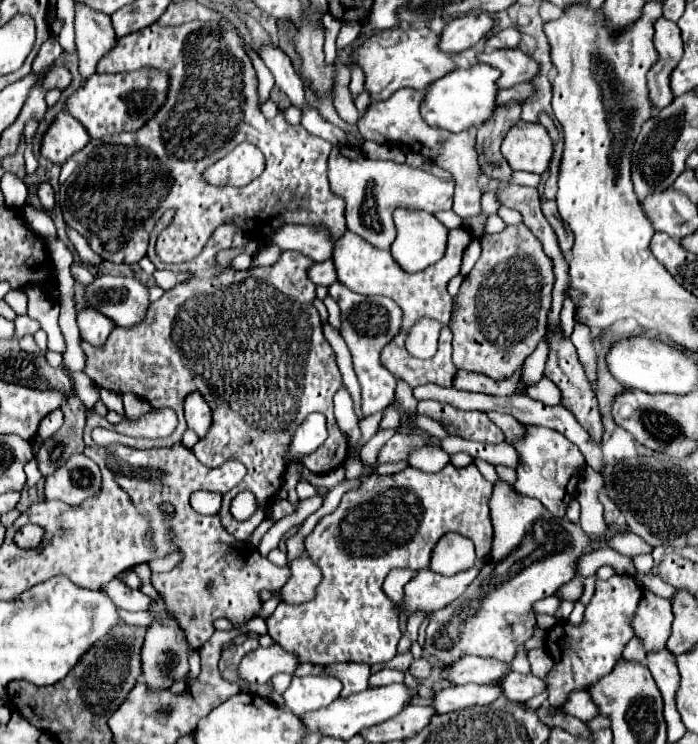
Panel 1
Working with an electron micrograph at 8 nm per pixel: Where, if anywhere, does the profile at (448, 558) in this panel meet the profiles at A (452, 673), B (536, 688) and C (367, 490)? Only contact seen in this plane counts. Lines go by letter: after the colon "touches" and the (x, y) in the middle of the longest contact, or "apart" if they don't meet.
A: apart
B: apart
C: touches (460, 535)

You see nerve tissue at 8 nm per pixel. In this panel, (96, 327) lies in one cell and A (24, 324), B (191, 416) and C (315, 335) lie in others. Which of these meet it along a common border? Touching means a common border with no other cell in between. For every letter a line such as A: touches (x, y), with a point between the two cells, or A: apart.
A: apart
B: apart
C: touches (102, 344)

